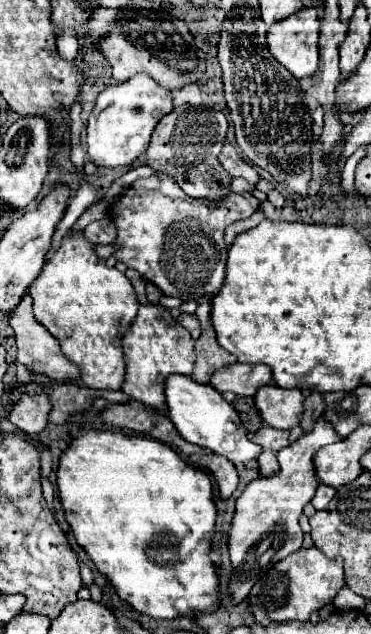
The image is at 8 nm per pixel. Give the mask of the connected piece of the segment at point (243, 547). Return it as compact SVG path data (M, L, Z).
M317 421L311 433L301 435L295 443L277 453L281 471L275 477L261 477L251 481L237 499L231 529L227 533L227 547L233 569L229 579L229 595L233 605L247 599L251 587L269 571L269 567L301 549L303 531L299 527L299 517L317 489L317 479L313 477L311 463L313 453L337 441L341 441L341 437L333 433L333 425L329 425L327 421Z

